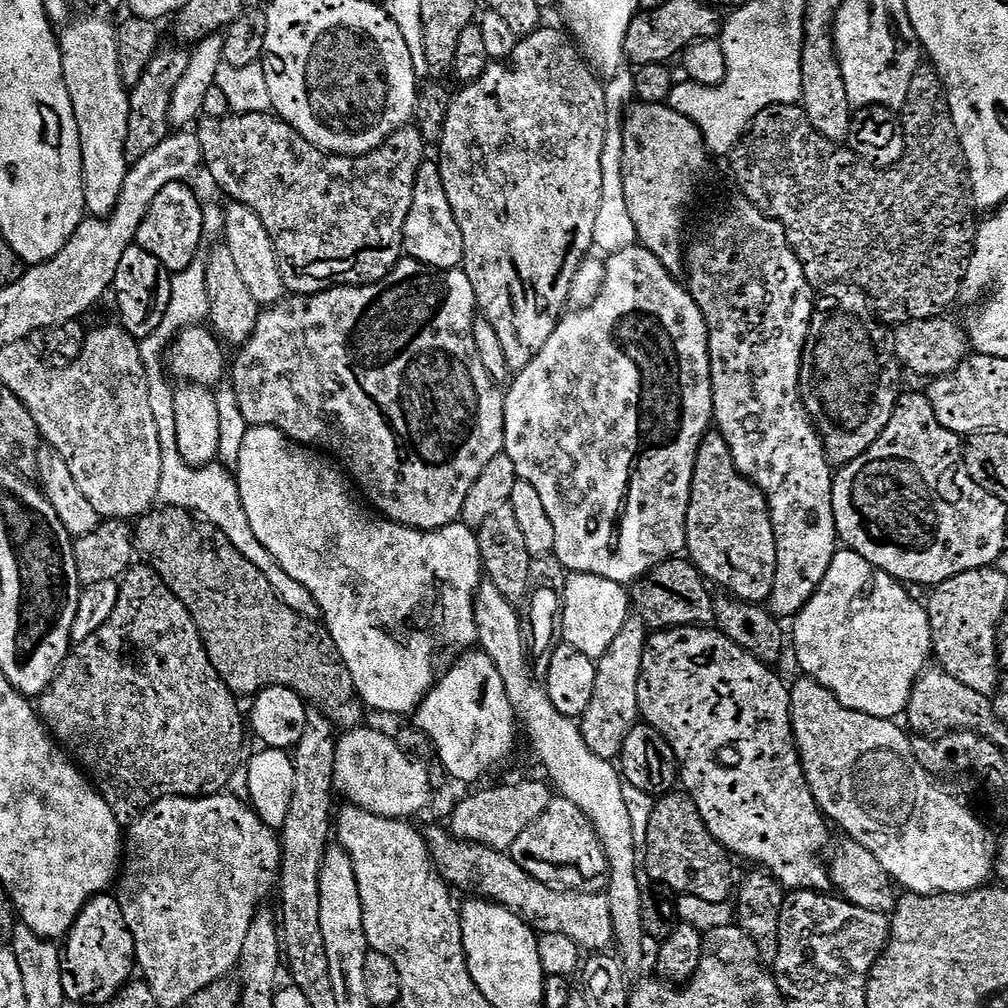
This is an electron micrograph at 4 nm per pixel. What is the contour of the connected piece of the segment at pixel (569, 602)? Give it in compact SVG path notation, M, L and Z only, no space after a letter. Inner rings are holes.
M578 572L571 578L573 580L568 584L568 593L565 591L562 596L562 628L567 643L587 656L605 656L618 634L622 634L628 625L629 589L618 582L612 582L610 578L595 576L590 572Z

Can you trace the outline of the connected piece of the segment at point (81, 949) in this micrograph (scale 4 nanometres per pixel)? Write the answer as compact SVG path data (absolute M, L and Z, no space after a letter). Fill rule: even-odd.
M101 894L92 897L80 912L76 925L66 938L66 976L71 987L88 1004L104 1004L112 1000L124 988L137 967L137 937L128 929L124 908L112 897Z

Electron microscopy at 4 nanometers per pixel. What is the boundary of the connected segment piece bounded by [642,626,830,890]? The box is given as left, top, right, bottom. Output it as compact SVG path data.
M685 626L683 628L665 628L651 633L648 650L644 653L644 667L642 669L642 688L646 696L648 692L647 723L654 728L659 728L676 749L683 775L685 772L689 782L696 787L697 793L695 792L695 795L705 805L708 803L712 807L713 814L720 819L720 824L724 829L719 829L718 835L721 844L728 849L729 853L735 854L737 857L739 857L738 855L745 856L746 859L753 860L756 866L763 866L770 870L771 875L775 876L785 889L827 889L830 884L830 872L826 867L826 860L820 857L820 851L828 844L829 821L816 800L812 787L808 785L807 776L804 775L804 761L800 755L800 749L797 747L796 731L792 727L792 694L789 685L787 683L784 685L768 669L771 667L761 657L752 655L745 648L736 644L723 630L716 629L715 632L714 629L715 627L712 626Z

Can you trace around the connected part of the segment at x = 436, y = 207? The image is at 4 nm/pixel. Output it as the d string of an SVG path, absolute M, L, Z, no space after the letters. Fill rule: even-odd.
M426 162L420 168L406 240L410 245L411 255L429 268L460 268L466 260L464 234L448 197L448 185L444 182L441 165L436 164Z

